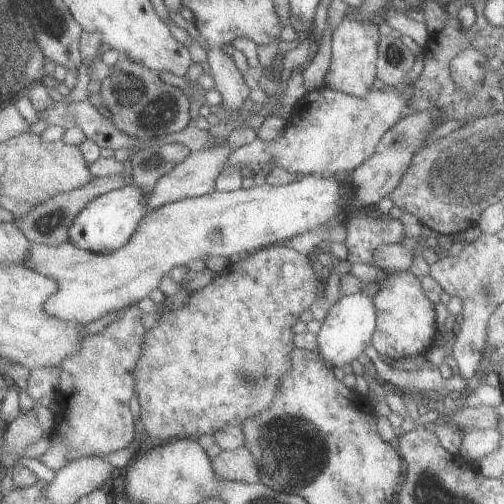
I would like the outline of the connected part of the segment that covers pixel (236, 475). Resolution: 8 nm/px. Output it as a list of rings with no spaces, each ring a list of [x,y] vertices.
[[[246,446],[237,450],[222,451],[214,460],[220,478],[246,483],[261,483],[262,481],[255,453]]]

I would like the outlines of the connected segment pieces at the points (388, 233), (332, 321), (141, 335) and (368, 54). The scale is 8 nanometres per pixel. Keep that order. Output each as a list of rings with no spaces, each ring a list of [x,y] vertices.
[[[349,210],[345,224],[347,227],[346,244],[350,249],[349,261],[352,264],[372,265],[376,260],[382,246],[402,244],[406,238],[404,224],[398,218],[391,215],[378,215],[376,218],[368,218],[364,210]]]
[[[366,292],[341,296],[323,321],[318,338],[318,351],[327,363],[332,364],[332,367],[343,368],[346,364],[352,365],[373,345],[378,327],[379,311],[375,306],[375,298],[368,296]]]
[[[137,305],[130,307],[103,332],[88,336],[84,348],[63,363],[60,390],[69,396],[66,415],[60,417],[56,435],[50,440],[38,440],[30,444],[24,457],[40,461],[40,457],[59,439],[68,444],[68,463],[72,463],[77,459],[128,449],[136,440],[138,424],[130,402],[136,396],[134,372],[144,357],[144,342],[148,333],[142,318],[144,312]]]
[[[352,14],[346,15],[333,34],[333,62],[326,83],[327,87],[355,96],[367,96],[379,79],[380,34],[378,21],[360,22]]]

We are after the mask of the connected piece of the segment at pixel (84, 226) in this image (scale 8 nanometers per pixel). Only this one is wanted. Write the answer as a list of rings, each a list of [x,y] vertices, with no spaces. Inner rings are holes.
[[[133,185],[126,188],[118,188],[107,194],[96,198],[87,208],[80,214],[76,224],[72,224],[72,236],[70,241],[78,248],[90,250],[90,252],[100,252],[107,254],[108,252],[117,252],[128,245],[132,241],[139,226],[143,224],[144,218],[151,213],[148,198],[152,196],[152,192],[146,188]]]

